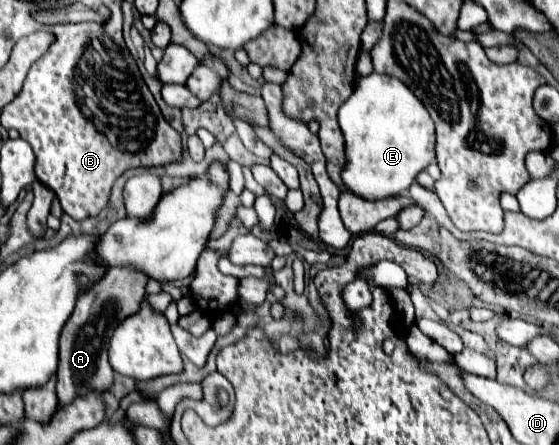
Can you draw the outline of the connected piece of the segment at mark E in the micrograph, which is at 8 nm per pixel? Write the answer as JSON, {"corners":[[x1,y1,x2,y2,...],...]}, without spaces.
{"corners":[[379,73,365,75,355,87,353,95,339,107,339,125,345,137,345,165,341,169,341,183,351,193,377,201,397,197,411,187,415,177,435,159,435,125,423,103,395,77]]}

